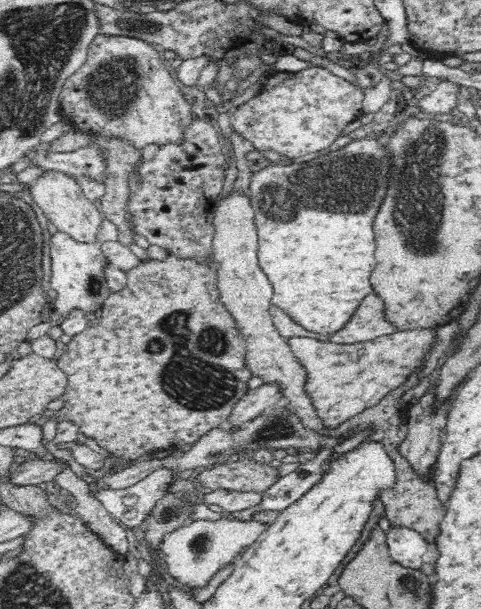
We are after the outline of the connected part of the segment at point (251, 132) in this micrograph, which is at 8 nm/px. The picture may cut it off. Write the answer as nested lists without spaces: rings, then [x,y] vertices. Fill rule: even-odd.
[[[312,66],[297,73],[275,72],[263,83],[259,93],[237,107],[228,120],[255,149],[273,150],[295,159],[338,146],[343,129],[362,115],[363,99],[365,93],[351,81],[323,67]]]

